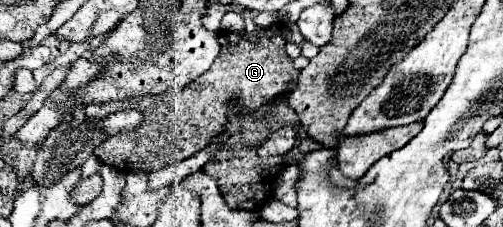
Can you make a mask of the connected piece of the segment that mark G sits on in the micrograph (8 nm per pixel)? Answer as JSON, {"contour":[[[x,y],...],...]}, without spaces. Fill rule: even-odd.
{"contour":[[[282,21],[270,27],[256,27],[256,43],[252,43],[246,31],[220,31],[220,55],[212,63],[210,71],[202,73],[194,83],[180,91],[166,91],[160,95],[146,95],[140,99],[112,101],[104,105],[88,105],[86,115],[92,119],[104,119],[114,111],[136,109],[144,115],[144,121],[134,127],[134,131],[120,131],[110,139],[104,139],[94,155],[106,163],[114,165],[122,173],[130,171],[156,171],[166,165],[184,161],[204,149],[214,135],[220,135],[226,125],[228,99],[238,99],[238,103],[250,111],[256,111],[264,103],[288,91],[288,83],[298,83],[300,71],[294,67],[292,59],[286,55],[284,45],[284,25]]]}

